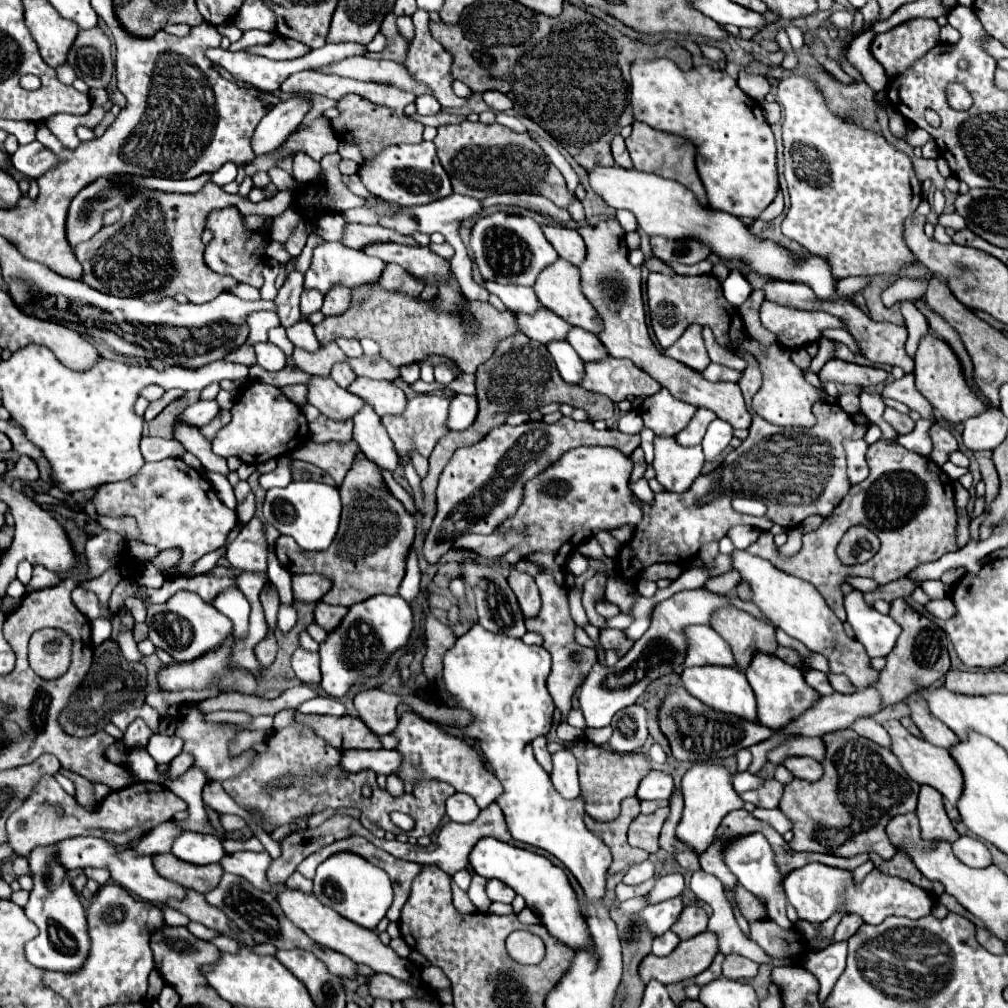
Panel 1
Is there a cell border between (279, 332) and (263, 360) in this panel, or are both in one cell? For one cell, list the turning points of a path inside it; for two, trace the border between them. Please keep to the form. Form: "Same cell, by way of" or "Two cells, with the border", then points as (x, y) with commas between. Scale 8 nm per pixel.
Two cells, with the border (268, 340), (271, 341), (275, 346), (281, 348), (282, 352), (286, 354), (287, 358), (289, 358)

